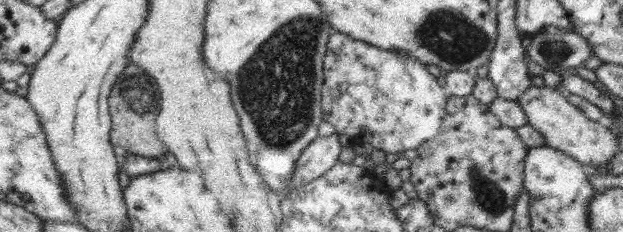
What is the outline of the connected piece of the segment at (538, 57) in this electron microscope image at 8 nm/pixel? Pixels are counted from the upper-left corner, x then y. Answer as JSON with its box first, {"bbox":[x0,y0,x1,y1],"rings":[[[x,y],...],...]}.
{"bbox":[525,33,594,71],"rings":[[[536,33],[531,36],[532,42],[525,49],[526,60],[534,62],[539,65],[543,71],[559,71],[561,69],[581,67],[584,61],[594,57],[590,45],[582,36],[572,33]]]}

